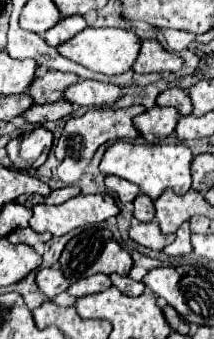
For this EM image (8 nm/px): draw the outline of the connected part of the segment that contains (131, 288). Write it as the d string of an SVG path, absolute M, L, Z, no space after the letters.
M111 273L109 277L111 277L113 285L115 285L121 293L125 293L125 295L135 297L135 295L141 295L143 289L145 289L145 285L143 285L141 281L133 281L131 277L123 277L123 275L117 275L117 273Z

